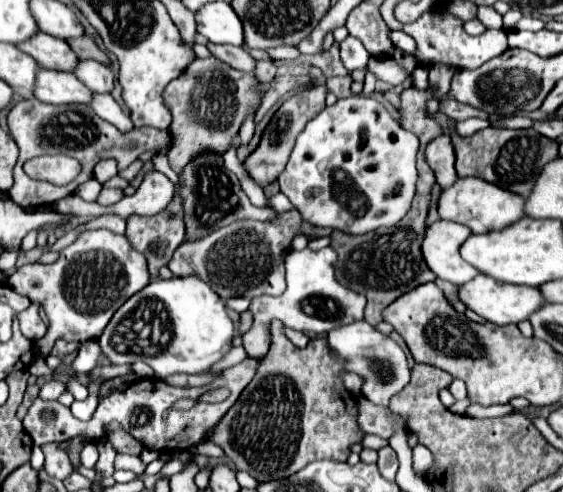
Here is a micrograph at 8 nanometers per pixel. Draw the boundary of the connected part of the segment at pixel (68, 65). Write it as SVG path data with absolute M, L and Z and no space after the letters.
M35 34L31 40L19 44L19 48L35 58L35 62L41 68L47 70L59 70L59 72L73 72L75 64L79 64L77 54L71 50L71 46L55 36L49 34Z

